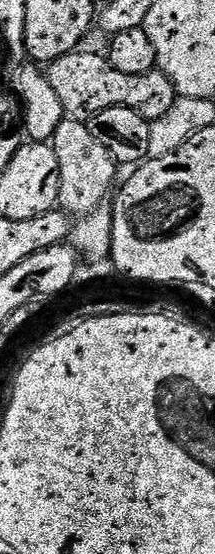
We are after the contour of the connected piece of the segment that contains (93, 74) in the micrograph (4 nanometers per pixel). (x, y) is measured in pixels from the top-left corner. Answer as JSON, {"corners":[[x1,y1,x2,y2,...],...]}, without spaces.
{"corners":[[86,48,49,63,48,77,67,115,79,120,89,120,96,116,96,112,117,106,139,110,143,116,153,120,164,116,179,98,172,80,161,68,143,74,120,72,120,68,116,68,105,53,89,54]]}

